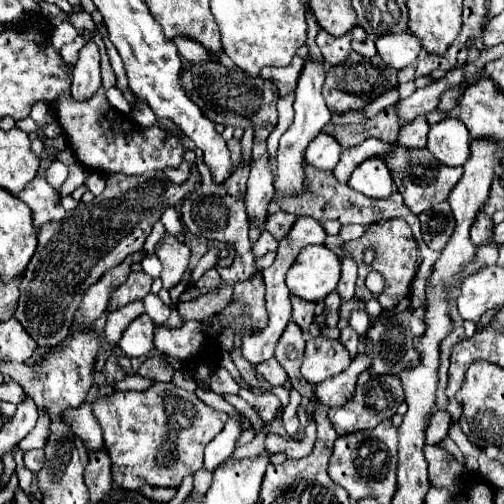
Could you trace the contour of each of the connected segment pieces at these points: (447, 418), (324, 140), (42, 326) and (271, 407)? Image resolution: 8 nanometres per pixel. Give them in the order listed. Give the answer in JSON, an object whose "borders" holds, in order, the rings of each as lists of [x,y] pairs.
{"borders":[[[[437,411],[431,415],[431,423],[427,427],[427,443],[437,445],[443,437],[447,437],[447,431],[451,427],[451,415],[447,411]]],[[[319,133],[311,143],[309,149],[305,149],[305,163],[321,169],[321,171],[333,171],[341,155],[341,145],[327,133]]],[[[191,165],[191,175],[183,185],[167,183],[167,177],[161,177],[159,171],[131,177],[115,173],[109,175],[105,191],[91,203],[79,203],[65,219],[39,227],[37,253],[25,269],[25,277],[19,285],[19,307],[15,311],[19,323],[39,347],[51,349],[67,337],[85,291],[95,285],[107,269],[121,265],[127,255],[141,251],[165,207],[173,207],[189,195],[197,187],[197,181],[201,181],[197,165]]],[[[239,389],[239,395],[255,409],[255,413],[263,419],[263,421],[273,421],[277,415],[277,409],[281,407],[281,401],[271,395],[271,393],[253,393],[249,389]]]]}

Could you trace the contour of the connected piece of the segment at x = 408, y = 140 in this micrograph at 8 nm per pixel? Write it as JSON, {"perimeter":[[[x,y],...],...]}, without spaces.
{"perimeter":[[[421,115],[415,121],[411,121],[409,125],[403,125],[397,143],[403,147],[425,147],[425,137],[427,137],[429,129],[431,129],[431,125],[429,125],[427,117]]]}

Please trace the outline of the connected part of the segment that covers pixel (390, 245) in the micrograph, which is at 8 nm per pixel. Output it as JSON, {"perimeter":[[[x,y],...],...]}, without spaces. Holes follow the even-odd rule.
{"perimeter":[[[389,219],[385,223],[377,223],[377,225],[369,225],[367,231],[363,233],[363,237],[343,243],[341,245],[341,253],[349,253],[355,257],[355,261],[359,263],[359,279],[357,279],[357,287],[355,287],[355,297],[363,303],[367,303],[373,295],[369,293],[369,289],[365,287],[365,277],[371,271],[377,271],[383,275],[385,279],[385,291],[377,297],[377,301],[381,303],[383,309],[391,309],[395,307],[399,301],[403,301],[409,295],[411,289],[411,281],[415,277],[415,269],[417,269],[417,259],[419,259],[419,247],[417,241],[413,239],[413,233],[409,229],[409,225],[403,219]],[[365,249],[373,249],[375,251],[375,259],[373,263],[365,263],[363,261],[363,253]]]}

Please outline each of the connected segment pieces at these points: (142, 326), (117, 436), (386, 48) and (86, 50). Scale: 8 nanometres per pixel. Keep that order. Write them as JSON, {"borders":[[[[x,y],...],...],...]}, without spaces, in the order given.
{"borders":[[[[147,313],[139,315],[123,333],[119,347],[127,357],[147,357],[153,351],[153,329],[155,323]]],[[[153,383],[145,391],[115,391],[109,397],[97,399],[93,403],[93,413],[103,427],[105,451],[111,457],[113,481],[125,489],[141,489],[143,483],[153,487],[171,487],[179,489],[181,481],[187,475],[193,475],[203,467],[203,451],[209,441],[215,439],[225,427],[227,413],[215,411],[197,399],[195,393],[189,393],[173,383]]],[[[409,31],[401,33],[401,35],[391,33],[391,35],[385,35],[385,37],[379,37],[375,45],[377,45],[377,53],[385,61],[385,65],[389,65],[397,71],[415,63],[417,55],[421,51],[419,39],[413,37]]],[[[89,41],[81,51],[73,69],[71,95],[79,101],[89,99],[101,87],[101,69],[99,69],[99,47]]]]}

